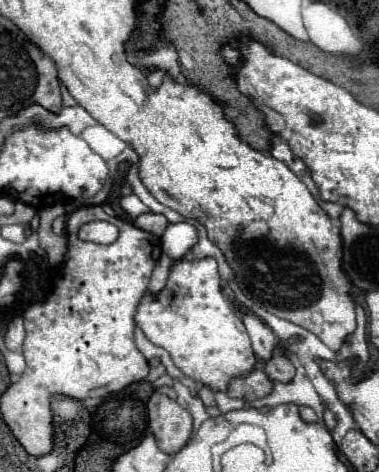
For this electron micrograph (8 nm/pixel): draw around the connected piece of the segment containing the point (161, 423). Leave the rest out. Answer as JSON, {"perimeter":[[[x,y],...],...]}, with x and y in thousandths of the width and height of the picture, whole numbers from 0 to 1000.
{"perimeter":[[[430,833],[398,837],[388,871],[393,871],[393,905],[404,909],[420,951],[441,960],[467,960],[504,926],[509,888],[499,871]]]}

